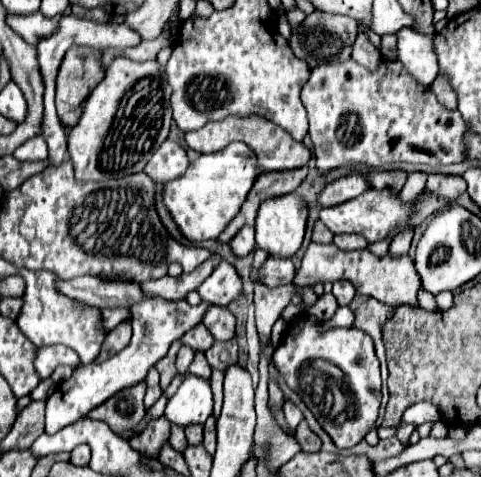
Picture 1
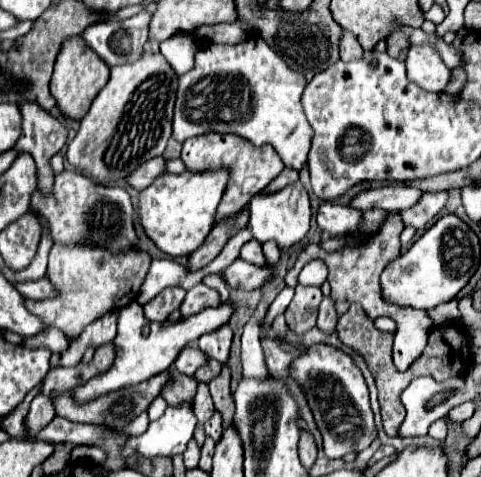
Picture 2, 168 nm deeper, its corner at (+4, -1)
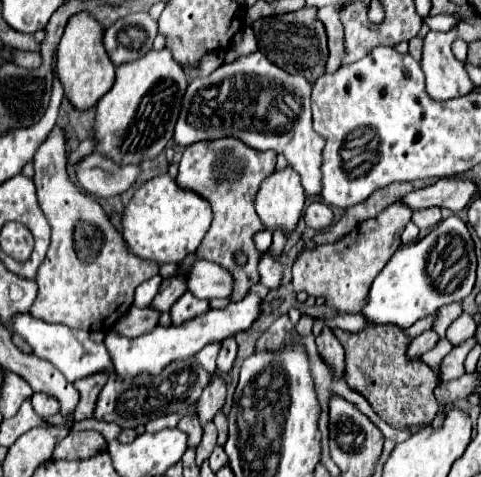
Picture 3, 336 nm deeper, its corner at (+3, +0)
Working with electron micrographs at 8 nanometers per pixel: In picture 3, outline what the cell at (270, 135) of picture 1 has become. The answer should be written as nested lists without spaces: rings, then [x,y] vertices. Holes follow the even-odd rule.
[[[219,138],[219,140],[209,140],[209,142],[195,142],[187,146],[181,158],[179,166],[179,176],[175,182],[183,190],[191,190],[205,198],[213,210],[213,222],[203,238],[201,246],[195,250],[199,260],[209,260],[219,264],[225,270],[231,270],[233,276],[233,292],[231,292],[231,302],[239,302],[245,298],[249,288],[259,282],[259,258],[263,252],[255,248],[253,236],[263,230],[263,224],[259,222],[259,216],[255,212],[255,194],[259,190],[259,184],[263,178],[267,178],[275,170],[275,160],[277,154],[273,150],[259,152],[249,148],[247,144],[239,142],[237,138]],[[235,250],[243,250],[249,256],[247,266],[235,266],[231,262],[231,254]]]

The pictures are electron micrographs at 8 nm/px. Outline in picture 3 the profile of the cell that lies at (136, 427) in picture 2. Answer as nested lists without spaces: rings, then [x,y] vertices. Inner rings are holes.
[[[85,430],[85,432],[69,432],[53,450],[53,458],[63,458],[63,460],[81,460],[89,458],[93,452],[105,450],[105,438],[95,432],[95,430]]]

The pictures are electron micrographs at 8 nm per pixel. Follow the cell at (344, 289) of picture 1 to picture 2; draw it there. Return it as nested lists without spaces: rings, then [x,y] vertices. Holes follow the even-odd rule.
[[[328,295],[322,299],[320,303],[320,315],[318,315],[318,327],[326,333],[332,333],[336,327],[338,315],[336,315],[336,307],[334,307],[334,299]]]

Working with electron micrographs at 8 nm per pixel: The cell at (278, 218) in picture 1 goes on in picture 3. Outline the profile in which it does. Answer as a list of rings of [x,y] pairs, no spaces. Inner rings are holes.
[[[291,166],[275,170],[269,178],[263,180],[255,208],[265,228],[283,228],[289,234],[303,214],[305,194],[299,180],[299,174]]]

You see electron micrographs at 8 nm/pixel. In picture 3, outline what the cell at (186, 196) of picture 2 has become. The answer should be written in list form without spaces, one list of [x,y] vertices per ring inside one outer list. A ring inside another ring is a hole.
[[[169,174],[157,176],[145,182],[121,214],[121,234],[127,250],[141,260],[153,260],[157,264],[183,262],[187,254],[193,254],[211,226],[211,206],[197,194],[181,190]]]

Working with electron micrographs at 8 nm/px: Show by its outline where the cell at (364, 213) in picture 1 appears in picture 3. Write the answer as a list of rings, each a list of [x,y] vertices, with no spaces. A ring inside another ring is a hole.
[[[311,202],[303,214],[305,224],[313,230],[323,230],[333,222],[333,212],[327,204],[323,202]]]

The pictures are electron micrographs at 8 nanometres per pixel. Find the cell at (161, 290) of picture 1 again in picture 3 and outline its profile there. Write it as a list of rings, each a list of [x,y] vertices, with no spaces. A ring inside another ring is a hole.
[[[131,306],[131,310],[125,316],[121,316],[113,324],[111,330],[115,330],[121,336],[127,336],[127,338],[137,338],[145,332],[151,332],[157,326],[157,320],[159,320],[159,314],[155,314],[155,310]]]

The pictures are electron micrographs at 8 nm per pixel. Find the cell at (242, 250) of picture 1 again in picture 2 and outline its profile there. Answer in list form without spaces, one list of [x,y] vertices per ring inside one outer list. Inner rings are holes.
[[[250,239],[248,243],[242,245],[240,257],[246,259],[246,261],[250,261],[250,263],[258,263],[258,265],[266,263],[266,261],[264,261],[264,255],[262,255],[262,245],[260,245],[256,239]]]

